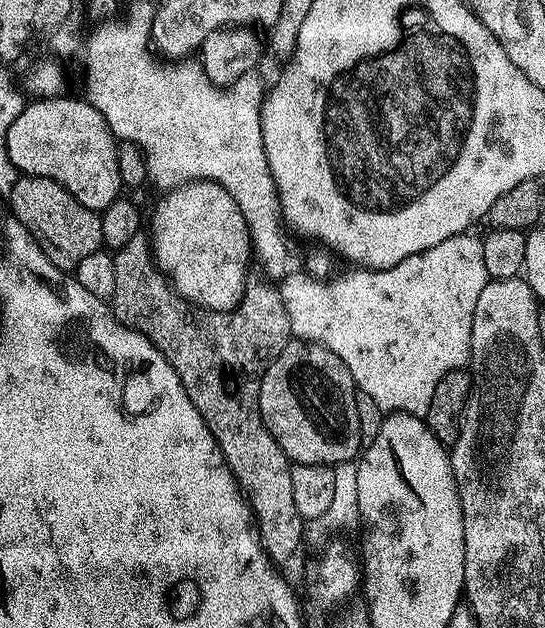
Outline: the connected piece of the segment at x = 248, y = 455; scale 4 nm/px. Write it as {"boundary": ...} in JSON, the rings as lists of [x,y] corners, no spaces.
{"boundary":[[[145,232],[132,235],[132,240],[124,243],[124,247],[113,254],[113,259],[116,267],[116,291],[112,298],[114,317],[132,331],[143,333],[161,351],[164,359],[172,363],[176,375],[180,375],[180,383],[184,383],[188,399],[192,399],[196,411],[200,411],[208,431],[212,431],[226,465],[237,479],[238,488],[250,505],[254,525],[258,530],[258,540],[274,565],[282,567],[285,561],[293,559],[294,552],[302,545],[304,522],[300,511],[296,511],[296,499],[292,495],[292,463],[286,458],[276,439],[272,439],[268,427],[264,427],[258,406],[264,371],[292,340],[290,319],[288,311],[284,309],[281,288],[266,279],[247,280],[241,301],[233,309],[221,313],[215,309],[193,305],[174,290],[169,277],[159,269],[151,238]]]}

